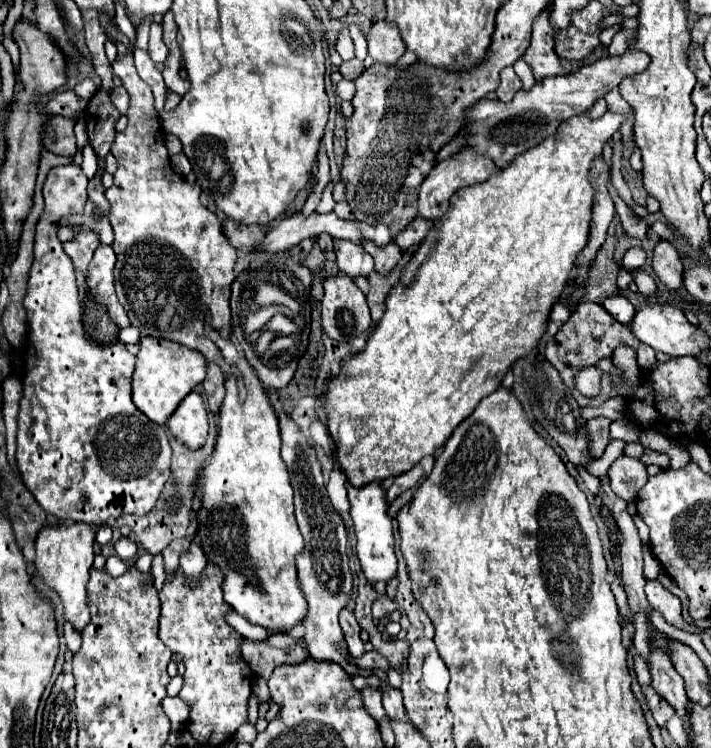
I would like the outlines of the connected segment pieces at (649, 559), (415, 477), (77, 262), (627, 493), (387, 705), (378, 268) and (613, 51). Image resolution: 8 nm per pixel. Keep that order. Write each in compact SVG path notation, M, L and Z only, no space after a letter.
M646 544L642 550L644 550L644 576L646 576L648 580L656 580L658 574L660 574L660 564L658 564L658 560L652 556L648 544Z
M416 464L412 470L408 470L408 472L400 474L400 476L396 476L394 484L388 488L388 502L392 502L394 498L398 498L404 490L412 488L412 486L422 478L422 474L424 474L422 466L420 466L420 464Z
M94 230L78 232L72 240L66 242L66 252L72 258L72 264L76 270L80 270L84 276L88 274L88 264L92 260L92 252L100 246L100 238Z
M630 456L616 458L608 470L608 476L610 476L612 492L626 502L636 500L638 490L648 480L646 466L638 458L630 458Z
M380 684L382 696L384 696L384 710L390 720L408 720L406 710L402 704L402 692L398 688L392 688L390 684Z
M368 240L368 242L364 242L364 250L374 258L374 272L380 276L388 276L402 258L402 250L396 244L378 248L374 242Z
M624 29L616 34L607 48L610 56L622 55L629 47L632 39L636 38L635 29Z

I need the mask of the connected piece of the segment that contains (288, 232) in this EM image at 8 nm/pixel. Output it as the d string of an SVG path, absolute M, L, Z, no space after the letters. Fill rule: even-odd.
M334 212L330 214L310 214L310 216L290 216L286 220L278 220L278 224L266 234L258 252L284 252L314 234L328 232L340 240L350 240L354 244L362 244L366 236L354 222L340 220Z

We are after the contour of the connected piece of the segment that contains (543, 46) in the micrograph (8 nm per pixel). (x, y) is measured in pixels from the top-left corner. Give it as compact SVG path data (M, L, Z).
M552 6L548 8L548 12L544 12L544 16L536 18L532 42L522 56L526 60L526 64L530 64L536 80L542 80L544 76L567 73L554 52L554 28L550 24L550 10L552 10Z

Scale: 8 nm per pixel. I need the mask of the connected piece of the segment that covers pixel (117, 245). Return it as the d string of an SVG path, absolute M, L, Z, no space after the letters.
M116 42L118 56L114 62L116 76L124 82L124 88L130 94L130 110L128 110L128 128L116 134L112 142L112 154L118 160L118 170L114 174L114 186L106 190L106 200L110 202L110 224L114 230L114 252L116 252L116 294L120 304L124 306L130 324L136 326L142 336L166 338L172 342L180 342L182 346L194 348L208 362L220 364L220 368L228 370L220 350L208 336L204 334L204 318L210 312L210 324L220 334L230 336L230 284L234 282L234 264L236 264L236 250L228 244L222 234L220 218L202 206L200 202L200 188L196 184L186 182L178 176L172 166L164 146L162 130L158 112L154 108L154 96L150 86L138 76L134 68L134 58L124 44Z

